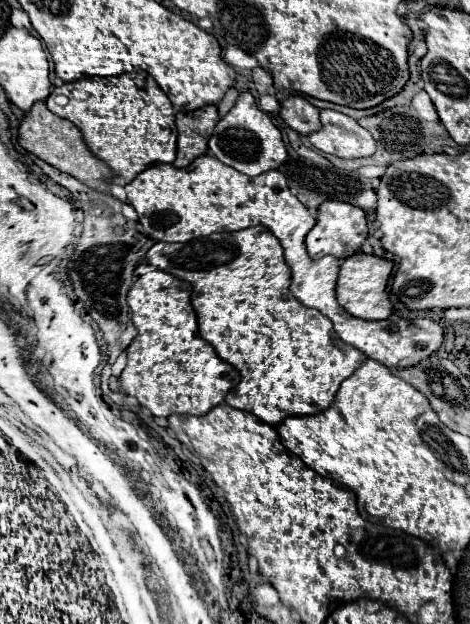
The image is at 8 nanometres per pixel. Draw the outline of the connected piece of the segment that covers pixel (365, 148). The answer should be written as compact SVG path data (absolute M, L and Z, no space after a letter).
M331 108L321 110L321 128L307 138L317 150L339 158L363 158L375 152L373 136L351 116Z

